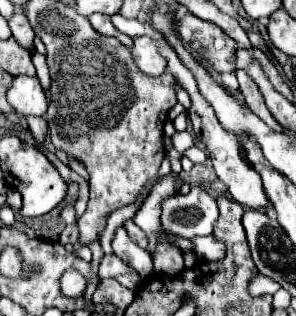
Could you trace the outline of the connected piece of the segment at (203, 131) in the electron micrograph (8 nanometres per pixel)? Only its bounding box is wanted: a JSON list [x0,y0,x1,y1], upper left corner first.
[149,31,271,209]

